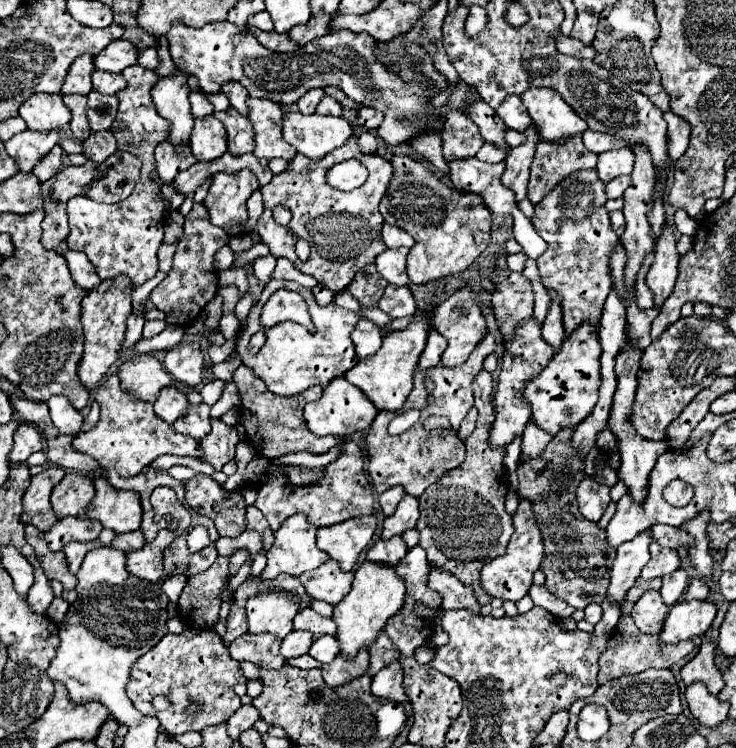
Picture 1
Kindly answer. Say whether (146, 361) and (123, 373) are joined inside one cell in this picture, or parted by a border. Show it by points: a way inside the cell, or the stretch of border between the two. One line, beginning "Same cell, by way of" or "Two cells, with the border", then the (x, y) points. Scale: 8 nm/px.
Same cell, by way of (135, 370)

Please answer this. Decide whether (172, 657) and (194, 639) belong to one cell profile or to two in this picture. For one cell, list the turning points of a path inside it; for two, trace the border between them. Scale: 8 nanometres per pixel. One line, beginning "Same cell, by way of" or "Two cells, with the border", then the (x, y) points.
Same cell, by way of (184, 651)

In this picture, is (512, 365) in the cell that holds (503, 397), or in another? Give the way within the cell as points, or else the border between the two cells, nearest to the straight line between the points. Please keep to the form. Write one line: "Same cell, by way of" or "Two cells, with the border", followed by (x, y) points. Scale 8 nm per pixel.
Same cell, by way of (507, 381)

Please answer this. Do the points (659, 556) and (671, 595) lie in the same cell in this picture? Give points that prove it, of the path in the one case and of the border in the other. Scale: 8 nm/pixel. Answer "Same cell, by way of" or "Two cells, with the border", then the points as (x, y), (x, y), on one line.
Two cells, with the border (661, 579), (664, 576), (667, 576), (668, 574), (672, 574), (672, 572), (675, 572), (676, 570), (678, 570), (678, 568), (681, 568)

